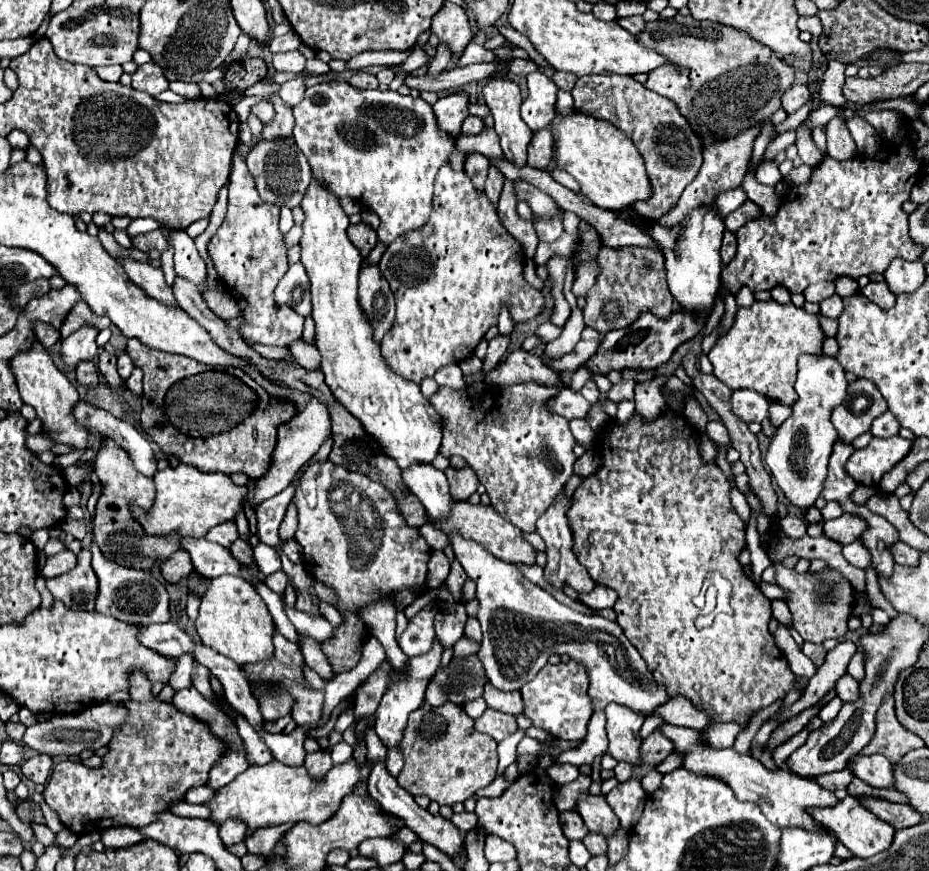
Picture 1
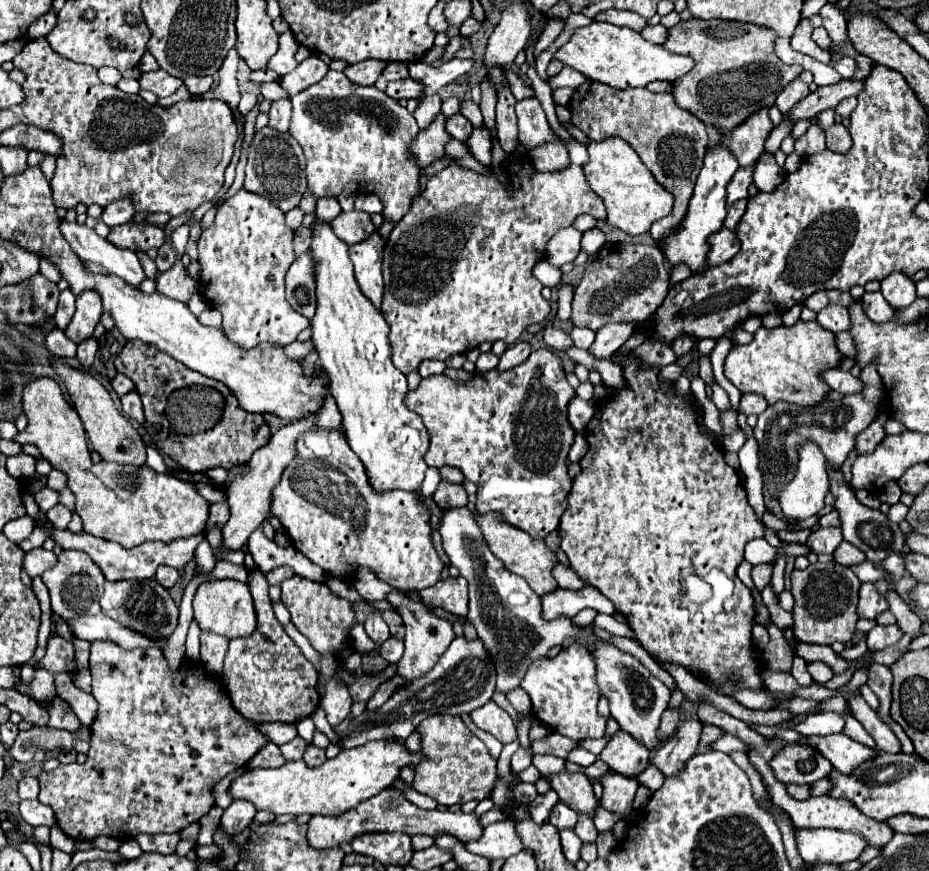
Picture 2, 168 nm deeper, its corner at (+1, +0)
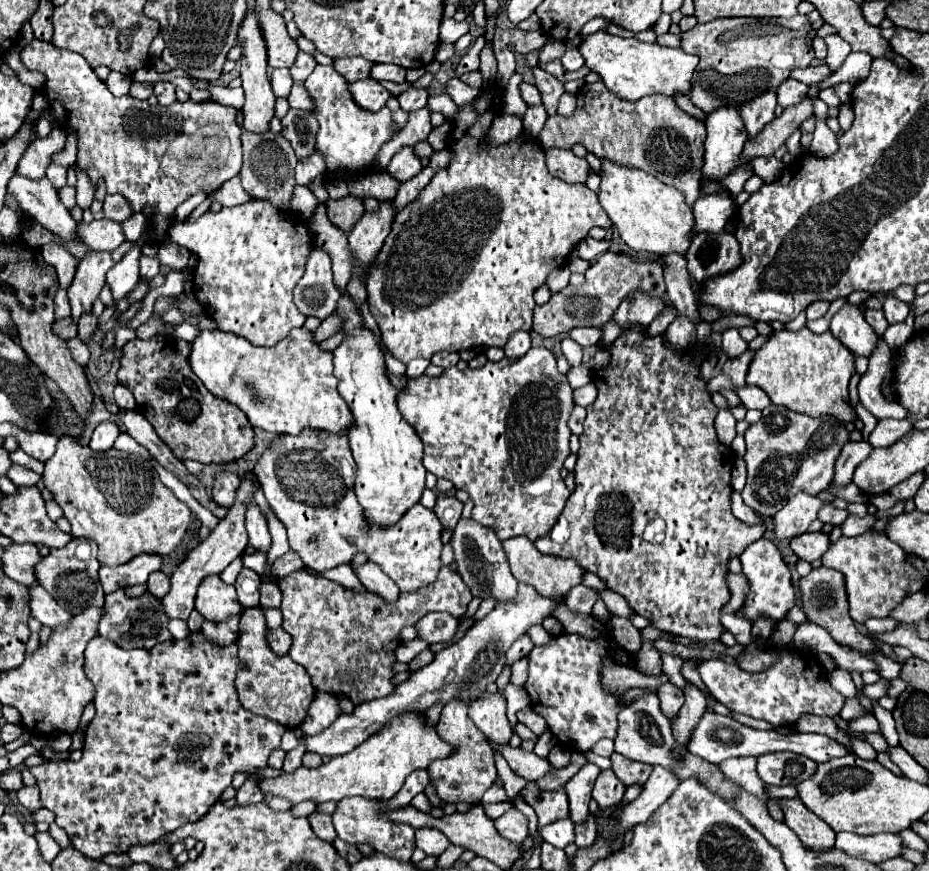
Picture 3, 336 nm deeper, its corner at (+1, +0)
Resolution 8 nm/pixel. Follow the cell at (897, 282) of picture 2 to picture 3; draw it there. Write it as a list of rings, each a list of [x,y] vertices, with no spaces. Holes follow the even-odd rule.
[[[884,295],[882,303],[884,303],[882,309],[884,309],[884,315],[886,315],[888,323],[900,323],[900,321],[904,321],[904,319],[908,317],[908,313],[910,313],[910,305],[904,303],[904,301],[900,301],[900,299],[894,297],[894,295]]]

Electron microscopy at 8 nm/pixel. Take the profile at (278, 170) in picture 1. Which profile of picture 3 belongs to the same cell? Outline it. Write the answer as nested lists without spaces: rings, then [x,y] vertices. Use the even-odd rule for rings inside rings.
[[[242,133],[242,149],[244,149],[244,165],[240,169],[242,187],[246,193],[254,199],[268,199],[278,209],[290,211],[292,209],[292,197],[296,189],[294,179],[294,167],[298,163],[298,157],[290,145],[290,141],[282,133]]]

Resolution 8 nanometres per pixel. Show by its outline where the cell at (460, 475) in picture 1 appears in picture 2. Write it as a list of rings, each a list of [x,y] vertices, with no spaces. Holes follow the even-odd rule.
[[[442,481],[434,493],[434,503],[446,511],[446,509],[456,509],[456,507],[466,507],[468,503],[468,495],[464,491],[462,485],[452,485],[452,483],[446,483]]]

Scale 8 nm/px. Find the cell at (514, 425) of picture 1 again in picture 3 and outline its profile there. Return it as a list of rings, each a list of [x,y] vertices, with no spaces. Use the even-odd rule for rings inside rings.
[[[532,347],[524,357],[520,359],[502,359],[498,363],[492,363],[488,361],[484,367],[480,369],[456,369],[456,367],[450,367],[446,369],[440,377],[428,377],[428,375],[422,375],[422,377],[416,377],[416,379],[410,379],[404,387],[404,391],[400,391],[398,395],[398,409],[400,413],[404,415],[404,419],[416,429],[416,433],[420,435],[422,443],[424,443],[424,467],[426,471],[434,473],[436,477],[444,477],[444,479],[450,479],[458,489],[464,489],[470,493],[470,499],[474,501],[474,509],[472,509],[472,519],[478,521],[480,525],[486,525],[488,529],[494,529],[496,535],[500,539],[510,539],[510,537],[518,537],[518,535],[526,535],[530,537],[532,541],[536,541],[538,537],[544,537],[550,533],[550,529],[554,527],[554,523],[558,521],[562,509],[564,509],[564,503],[566,499],[570,497],[570,491],[564,483],[564,477],[562,477],[562,465],[564,465],[564,459],[570,455],[570,447],[568,447],[568,439],[572,435],[572,431],[568,429],[568,417],[570,417],[570,411],[574,407],[574,399],[572,399],[572,387],[566,385],[566,377],[558,373],[556,369],[556,357],[552,351],[544,349],[544,347]]]

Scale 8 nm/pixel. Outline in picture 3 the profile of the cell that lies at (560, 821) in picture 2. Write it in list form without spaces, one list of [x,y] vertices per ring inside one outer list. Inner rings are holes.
[[[530,783],[520,795],[534,807],[538,815],[538,827],[550,825],[552,821],[570,817],[570,807],[568,807],[568,797],[564,789],[558,791],[542,791],[536,783]]]

